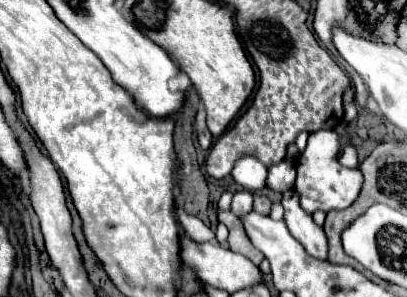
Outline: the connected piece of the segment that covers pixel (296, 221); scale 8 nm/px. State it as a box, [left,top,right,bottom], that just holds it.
[281,188,327,260]

